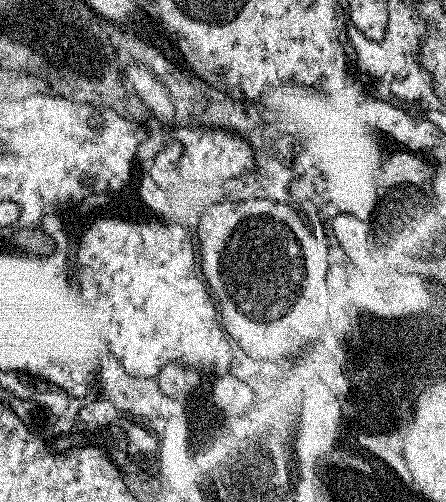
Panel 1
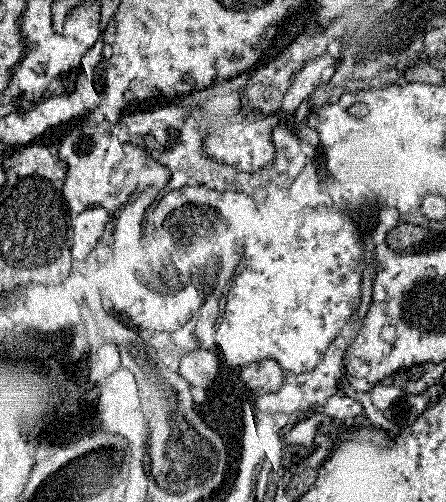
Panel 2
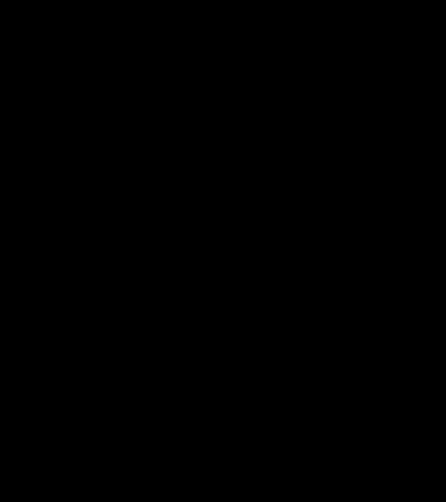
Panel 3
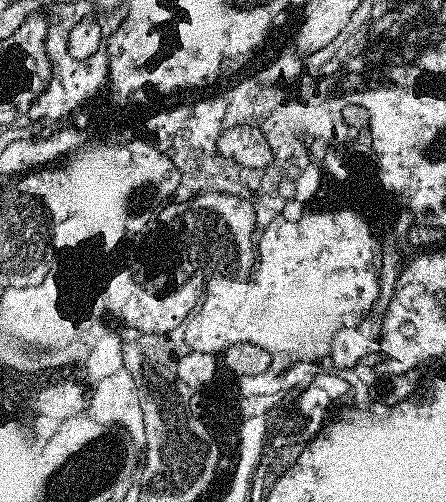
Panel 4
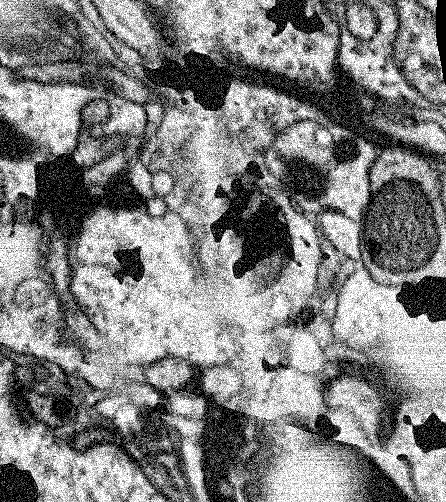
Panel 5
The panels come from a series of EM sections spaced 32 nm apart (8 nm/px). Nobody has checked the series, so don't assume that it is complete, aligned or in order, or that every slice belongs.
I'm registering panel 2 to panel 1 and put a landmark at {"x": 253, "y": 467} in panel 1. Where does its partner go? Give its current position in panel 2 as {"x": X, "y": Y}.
{"x": 187, "y": 452}

